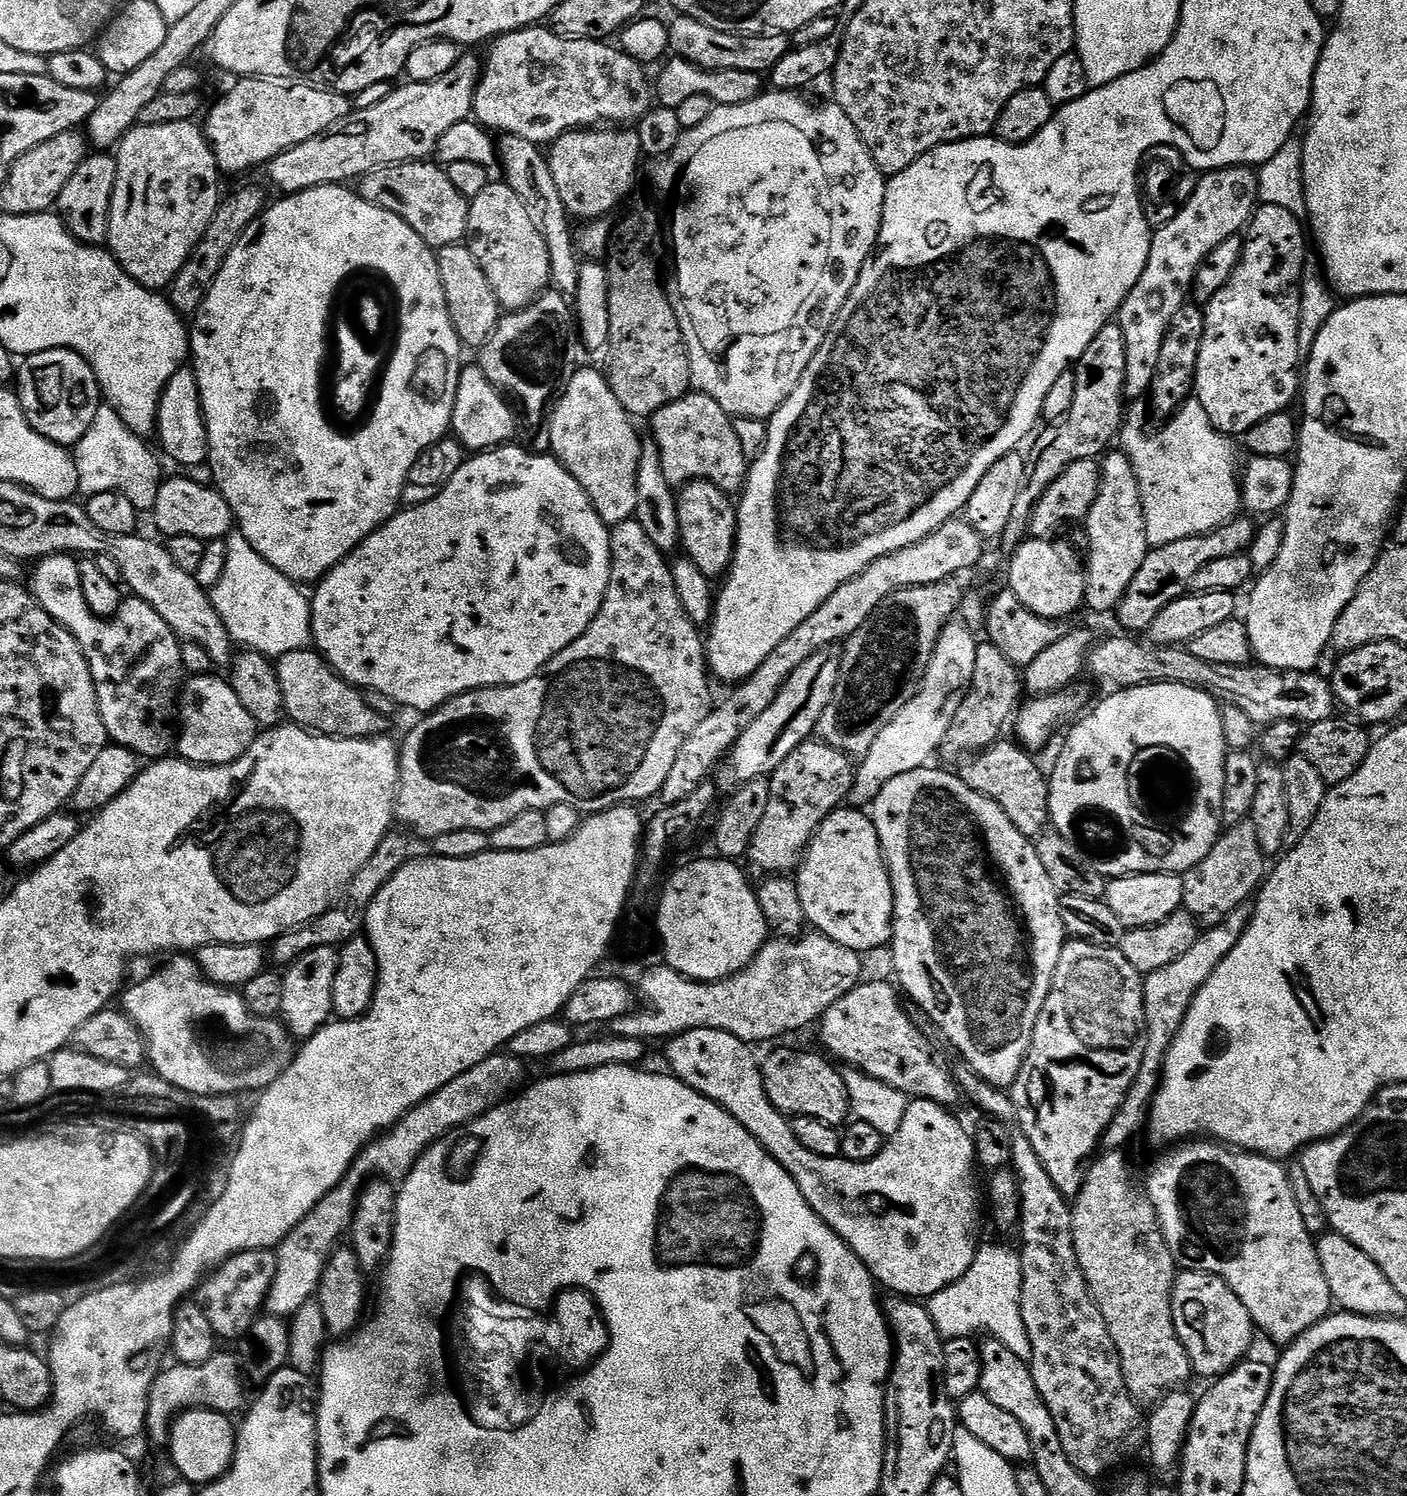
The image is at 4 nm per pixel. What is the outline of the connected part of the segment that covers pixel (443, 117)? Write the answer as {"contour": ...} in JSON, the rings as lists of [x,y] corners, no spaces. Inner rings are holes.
{"contour":[[[464,54],[454,70],[442,74],[442,78],[434,78],[434,82],[404,82],[401,88],[393,87],[389,96],[377,105],[354,110],[330,126],[328,132],[278,154],[278,158],[266,166],[268,180],[280,194],[291,194],[323,184],[347,185],[370,170],[391,164],[428,160],[436,151],[438,138],[442,138],[450,126],[458,126],[458,122],[473,115],[472,103],[481,75],[481,61]]]}

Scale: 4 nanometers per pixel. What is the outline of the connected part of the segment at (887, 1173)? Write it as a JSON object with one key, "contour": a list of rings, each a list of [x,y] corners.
{"contour":[[[699,1028],[671,1037],[664,1046],[664,1056],[672,1067],[669,1068],[671,1075],[715,1104],[721,1104],[780,1163],[782,1170],[794,1178],[798,1190],[802,1190],[802,1198],[806,1198],[808,1205],[846,1241],[849,1250],[868,1267],[881,1289],[889,1288],[889,1293],[905,1298],[927,1298],[938,1294],[938,1290],[946,1290],[946,1286],[958,1282],[958,1278],[970,1270],[976,1253],[982,1248],[982,1196],[976,1193],[976,1176],[972,1173],[972,1168],[977,1167],[976,1151],[969,1129],[964,1129],[945,1105],[913,1099],[906,1118],[902,1118],[902,1126],[887,1137],[878,1158],[870,1158],[870,1162],[855,1164],[841,1155],[822,1158],[794,1138],[789,1117],[779,1112],[766,1094],[761,1061],[758,1056],[756,1060],[752,1053],[755,1051],[743,1040],[726,1034],[726,1030]]]}

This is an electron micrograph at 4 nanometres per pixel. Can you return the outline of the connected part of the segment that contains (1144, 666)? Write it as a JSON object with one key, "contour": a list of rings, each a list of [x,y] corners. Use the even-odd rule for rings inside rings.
{"contour":[[[1128,634],[1112,636],[1093,643],[1088,652],[1087,675],[1112,692],[1137,688],[1143,684],[1181,684],[1210,694],[1218,702],[1242,710],[1257,726],[1292,720],[1301,726],[1331,720],[1337,715],[1336,696],[1331,683],[1319,676],[1319,671],[1279,672],[1271,666],[1252,668],[1251,663],[1223,664],[1206,662],[1190,654],[1186,646],[1154,644]],[[1142,640],[1142,641],[1140,641]],[[1224,700],[1225,701],[1224,701]]]}

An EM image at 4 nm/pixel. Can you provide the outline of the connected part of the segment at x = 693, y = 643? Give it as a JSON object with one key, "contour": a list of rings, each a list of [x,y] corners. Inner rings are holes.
{"contour":[[[633,518],[622,522],[621,524],[611,525],[608,533],[608,547],[612,550],[612,569],[610,570],[610,582],[608,589],[604,595],[602,606],[598,610],[598,614],[594,618],[594,622],[590,622],[587,630],[581,634],[574,642],[570,642],[570,646],[566,646],[566,650],[562,650],[554,657],[551,662],[541,670],[540,675],[526,678],[526,682],[518,682],[517,684],[505,684],[498,688],[475,688],[472,692],[463,692],[461,696],[453,696],[451,701],[444,705],[443,708],[437,708],[425,715],[412,728],[412,733],[405,738],[404,744],[399,745],[400,750],[400,786],[396,789],[396,810],[395,819],[400,820],[408,828],[413,828],[420,836],[431,838],[441,836],[442,834],[450,834],[450,830],[478,830],[479,832],[490,833],[498,826],[502,826],[506,822],[510,822],[510,818],[518,818],[518,814],[522,814],[526,810],[546,810],[555,804],[565,804],[566,806],[574,806],[582,814],[591,814],[593,812],[605,812],[607,808],[618,808],[621,805],[632,806],[637,802],[635,800],[648,800],[659,797],[662,786],[666,782],[666,777],[670,774],[675,760],[678,759],[678,750],[682,750],[686,738],[690,738],[690,734],[694,734],[694,730],[698,730],[699,724],[711,714],[714,707],[714,699],[712,700],[712,688],[708,685],[710,681],[710,669],[708,666],[708,657],[706,655],[706,640],[702,635],[701,629],[694,622],[690,622],[690,618],[686,618],[686,610],[682,610],[682,601],[678,599],[678,590],[674,590],[674,578],[669,561],[666,559],[665,553],[658,550],[658,546],[654,546],[654,542],[650,542],[650,538],[646,538],[646,530],[642,530],[642,526]],[[463,724],[472,724],[460,736],[460,748],[452,745],[452,735],[455,734],[456,728],[460,728]]]}

